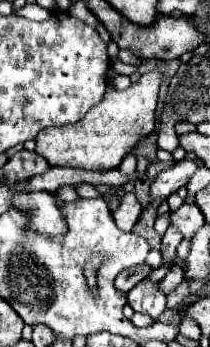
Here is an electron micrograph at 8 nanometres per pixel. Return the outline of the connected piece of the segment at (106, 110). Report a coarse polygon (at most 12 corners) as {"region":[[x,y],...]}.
{"region":[[150,71],[76,125],[48,127],[52,167],[110,171],[154,131],[162,73]]}

